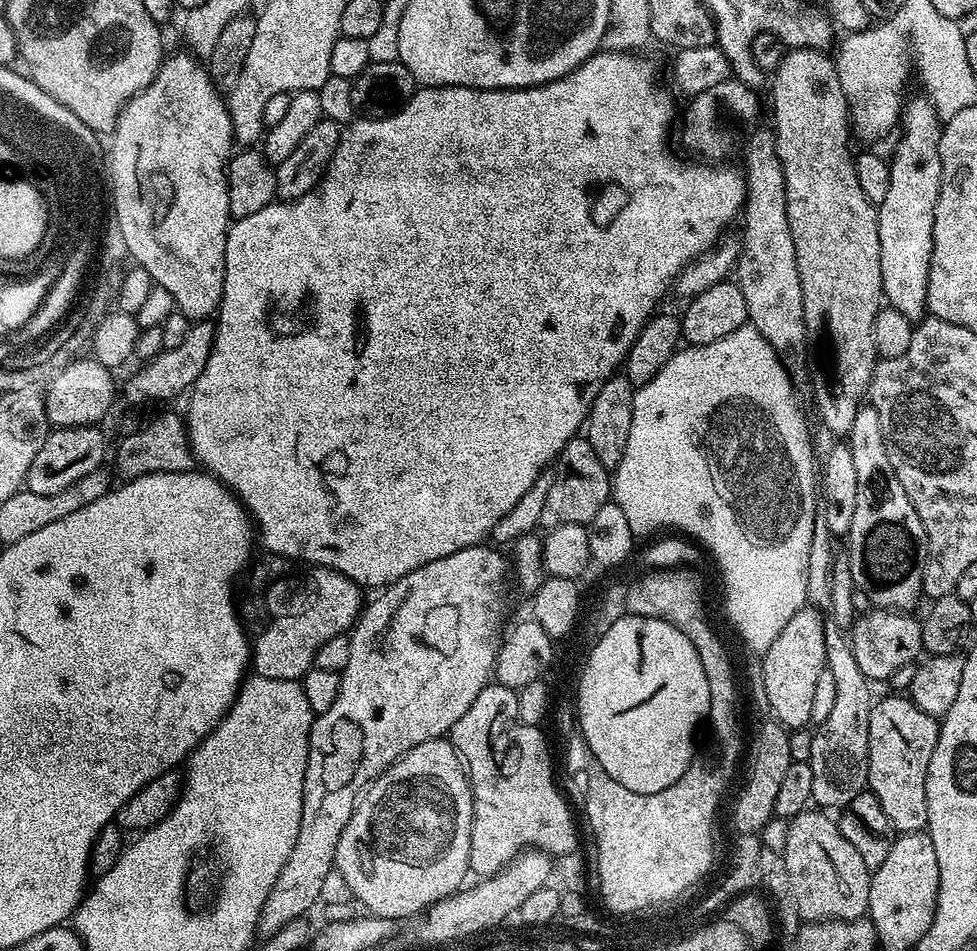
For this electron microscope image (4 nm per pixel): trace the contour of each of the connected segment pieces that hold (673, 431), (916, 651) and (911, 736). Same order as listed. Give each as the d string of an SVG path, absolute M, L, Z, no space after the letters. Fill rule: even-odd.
M745 326L734 330L734 334L726 334L726 338L718 338L718 342L681 347L672 355L670 362L666 362L666 366L662 366L662 370L658 370L658 374L654 374L654 378L650 378L650 382L641 384L635 389L634 402L632 403L632 417L630 418L630 438L626 438L626 454L622 454L622 462L614 469L614 475L612 476L611 499L626 514L626 519L633 534L641 538L647 532L656 532L659 528L677 528L675 530L677 533L683 534L688 538L695 538L705 549L708 547L712 551L712 556L716 559L717 566L720 567L720 576L724 579L724 608L728 611L728 620L732 623L733 630L740 635L741 642L750 651L756 652L756 654L762 654L772 645L774 638L778 638L778 634L782 634L783 628L786 627L786 622L790 622L790 618L794 618L794 614L798 614L798 610L805 607L808 599L806 578L808 577L808 559L810 558L810 538L814 534L814 522L818 515L818 464L817 461L816 464L812 461L812 436L808 433L808 420L804 417L804 412L800 409L799 402L796 401L796 392L792 387L794 387L794 381L785 370L784 363L780 361L780 355L757 328Z
M873 607L857 615L855 624L850 629L850 639L854 658L858 661L858 670L870 682L876 680L891 681L898 670L907 664L916 664L924 652L920 620L908 612L894 612L890 608Z
M892 694L875 701L870 710L868 731L868 788L878 798L886 818L897 833L923 832L928 827L926 774L934 746L938 746L940 720L918 710L904 694Z

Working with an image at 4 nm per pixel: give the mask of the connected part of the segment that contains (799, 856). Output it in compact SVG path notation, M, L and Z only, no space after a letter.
M805 810L787 821L786 846L783 853L786 874L790 874L790 900L796 903L796 912L804 922L817 920L858 920L868 911L872 872L862 862L862 854L842 838L839 823L827 811Z

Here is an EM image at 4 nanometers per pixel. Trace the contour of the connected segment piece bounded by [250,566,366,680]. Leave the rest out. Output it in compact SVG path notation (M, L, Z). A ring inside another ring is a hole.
M316 566L309 572L312 573L305 578L304 589L292 609L274 617L265 626L264 633L257 640L255 637L250 648L250 664L255 675L300 680L315 665L320 647L330 638L351 633L359 620L366 604L361 585L332 568Z

